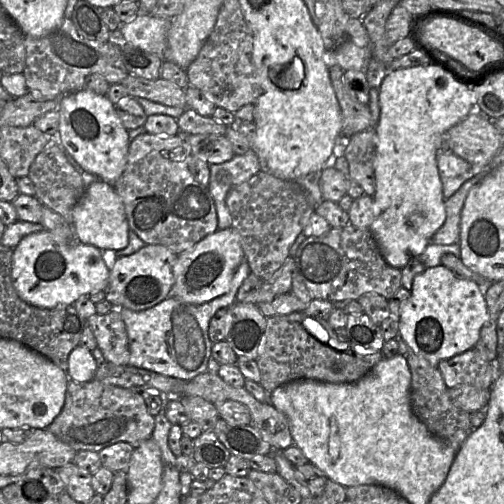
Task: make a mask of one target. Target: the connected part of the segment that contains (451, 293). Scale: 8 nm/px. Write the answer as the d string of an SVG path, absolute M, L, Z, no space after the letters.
M440 264L416 275L410 293L399 316L399 335L415 354L437 367L439 361L475 347L481 328L489 320L478 284L454 276L454 272Z

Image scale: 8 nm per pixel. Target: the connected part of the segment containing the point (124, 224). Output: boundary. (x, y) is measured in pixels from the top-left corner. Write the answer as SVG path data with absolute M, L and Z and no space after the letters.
M95 181L87 186L72 210L72 227L79 243L100 250L119 251L128 245L129 226L123 203L114 187L104 181Z

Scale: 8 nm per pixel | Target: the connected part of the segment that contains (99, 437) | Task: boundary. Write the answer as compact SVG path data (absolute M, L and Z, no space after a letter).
M69 379L63 408L48 430L77 452L99 452L118 442L127 442L136 448L152 437L154 427L154 416L149 414L141 393L105 385L96 379L86 383Z

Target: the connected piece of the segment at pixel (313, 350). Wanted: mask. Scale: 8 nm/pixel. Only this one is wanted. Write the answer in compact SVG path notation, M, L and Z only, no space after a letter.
M304 313L275 315L267 318L263 344L256 359L260 384L268 393L277 387L299 379L313 379L328 383L355 382L366 375L382 358L380 351L362 354L340 351L318 340L303 325Z

